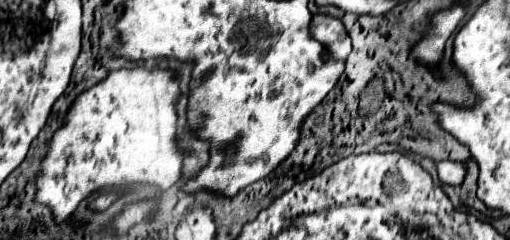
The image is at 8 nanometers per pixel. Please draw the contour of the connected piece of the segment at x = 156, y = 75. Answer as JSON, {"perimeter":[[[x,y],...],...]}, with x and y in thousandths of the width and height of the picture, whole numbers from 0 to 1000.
{"perimeter":[[[267,279],[216,296],[208,329],[161,379],[137,438],[125,513],[94,588],[94,638],[71,721],[71,838],[98,863],[110,929],[141,913],[153,854],[184,796],[220,771],[282,763],[310,796],[329,796],[349,746],[363,642],[347,621],[345,429],[353,413],[353,329],[333,288]]]}

